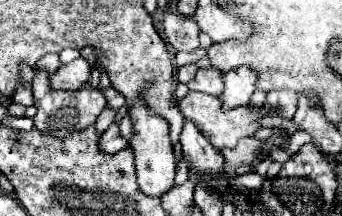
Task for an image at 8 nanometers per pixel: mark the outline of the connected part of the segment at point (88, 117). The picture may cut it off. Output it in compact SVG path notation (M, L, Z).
M36 72L34 74L32 92L34 92L34 106L38 110L36 116L32 118L34 120L34 128L38 128L42 134L52 134L56 138L68 138L72 132L92 126L96 122L98 114L106 106L106 98L104 98L100 88L82 86L80 90L74 90L74 92L52 90L50 88L50 78L44 72Z

